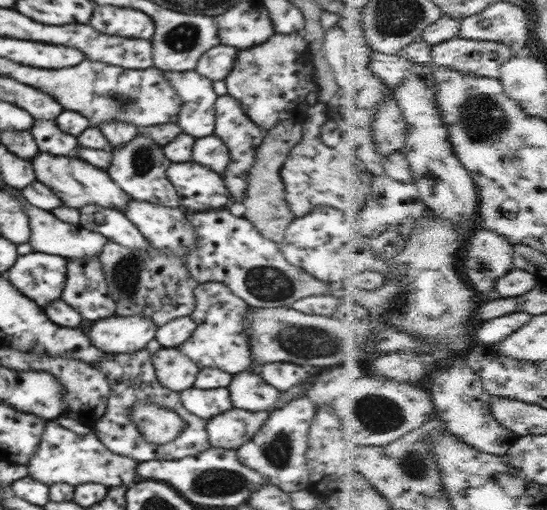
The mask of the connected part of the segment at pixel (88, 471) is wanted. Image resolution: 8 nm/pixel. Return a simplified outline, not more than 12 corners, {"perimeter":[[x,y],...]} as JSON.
{"perimeter":[[47,420],[28,476],[48,485],[138,481],[138,461]]}

